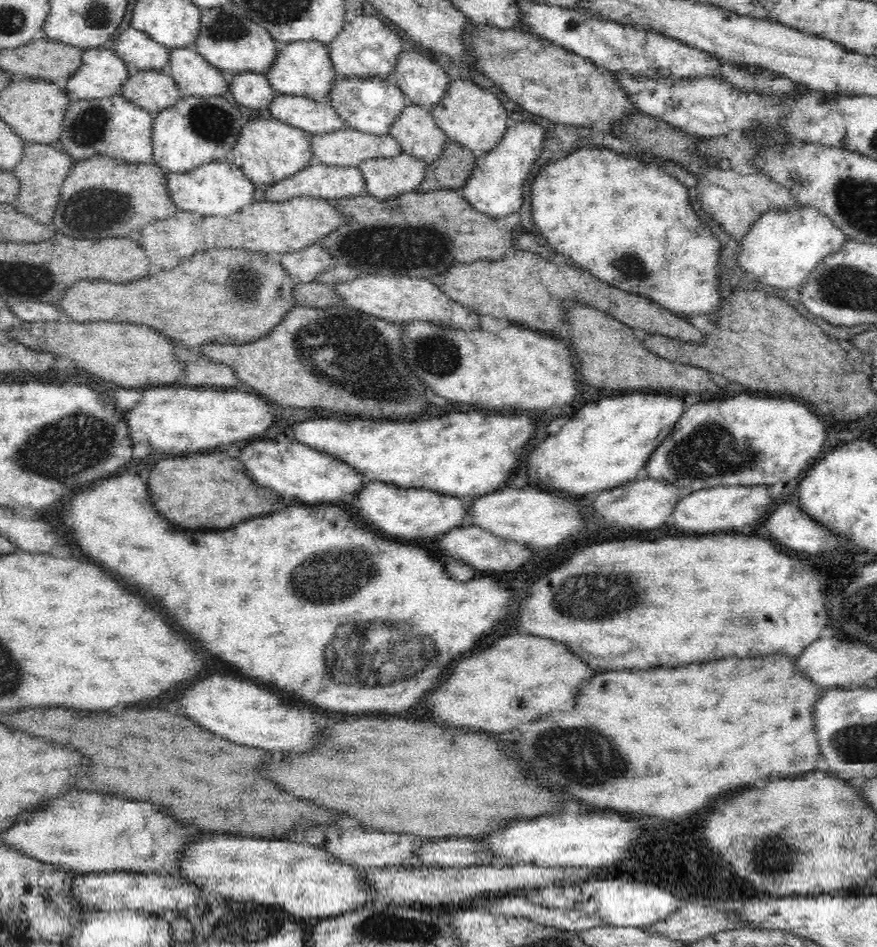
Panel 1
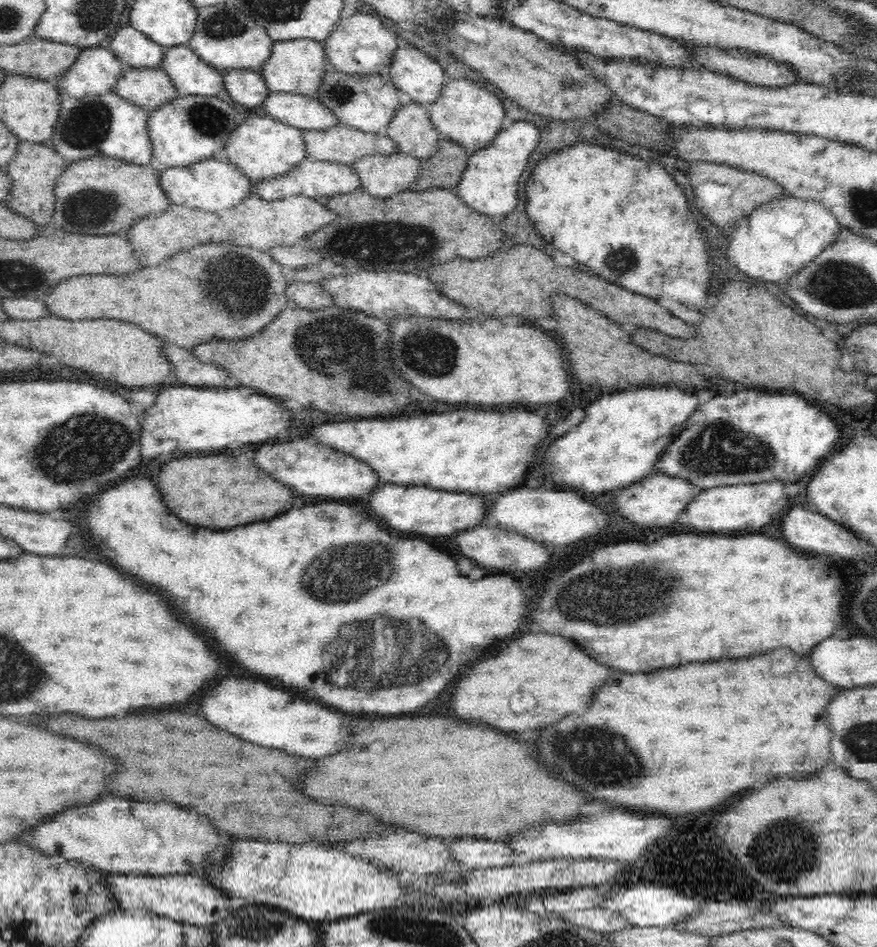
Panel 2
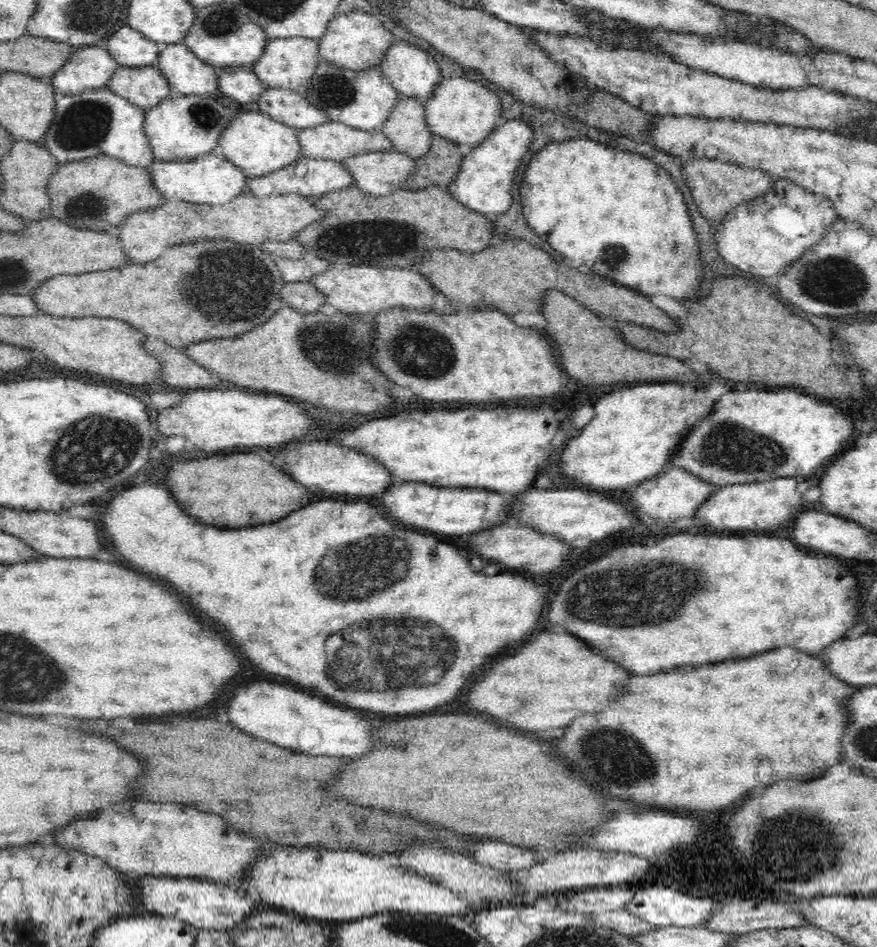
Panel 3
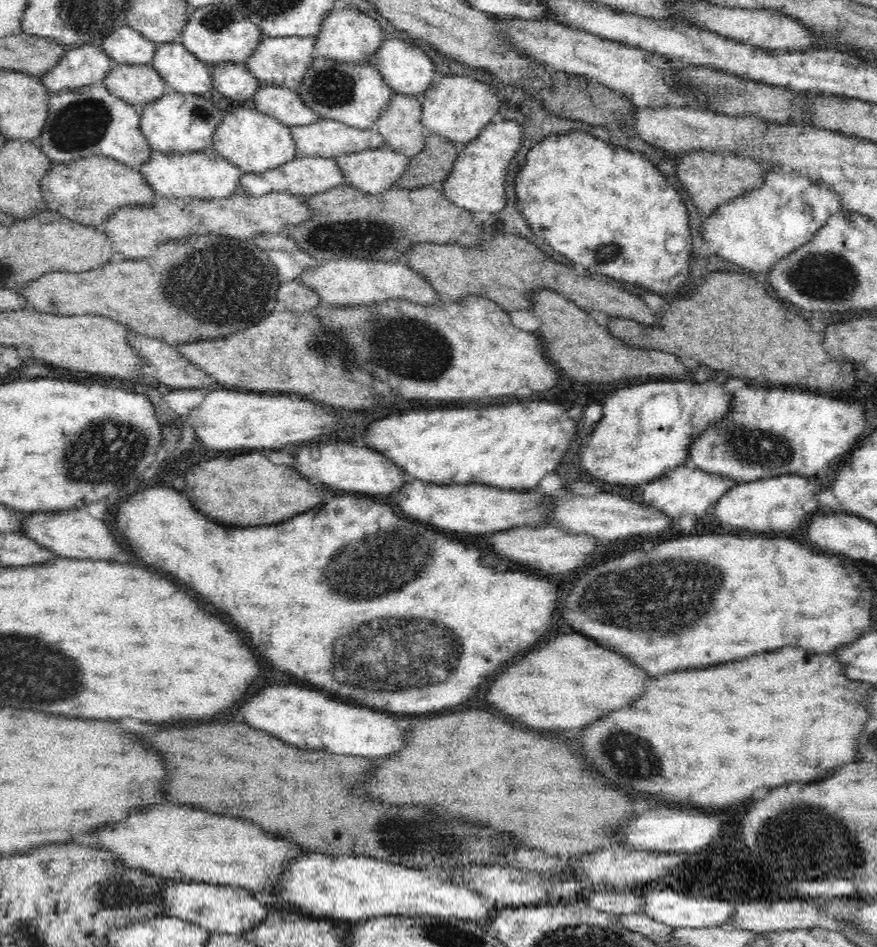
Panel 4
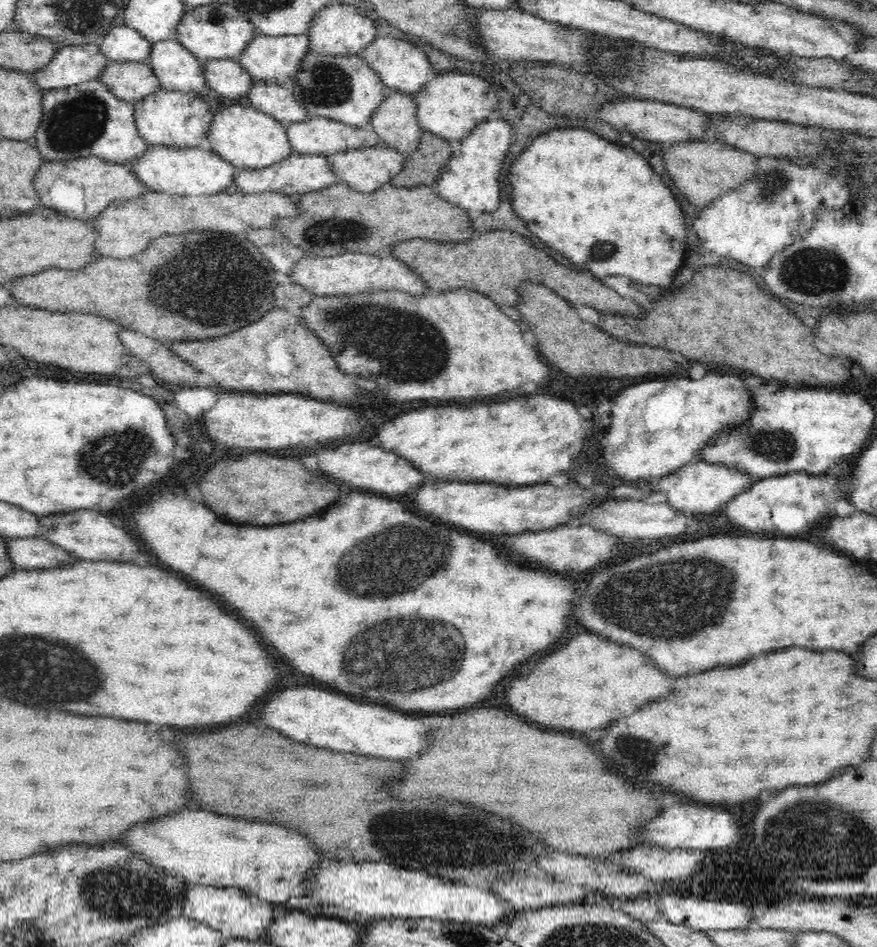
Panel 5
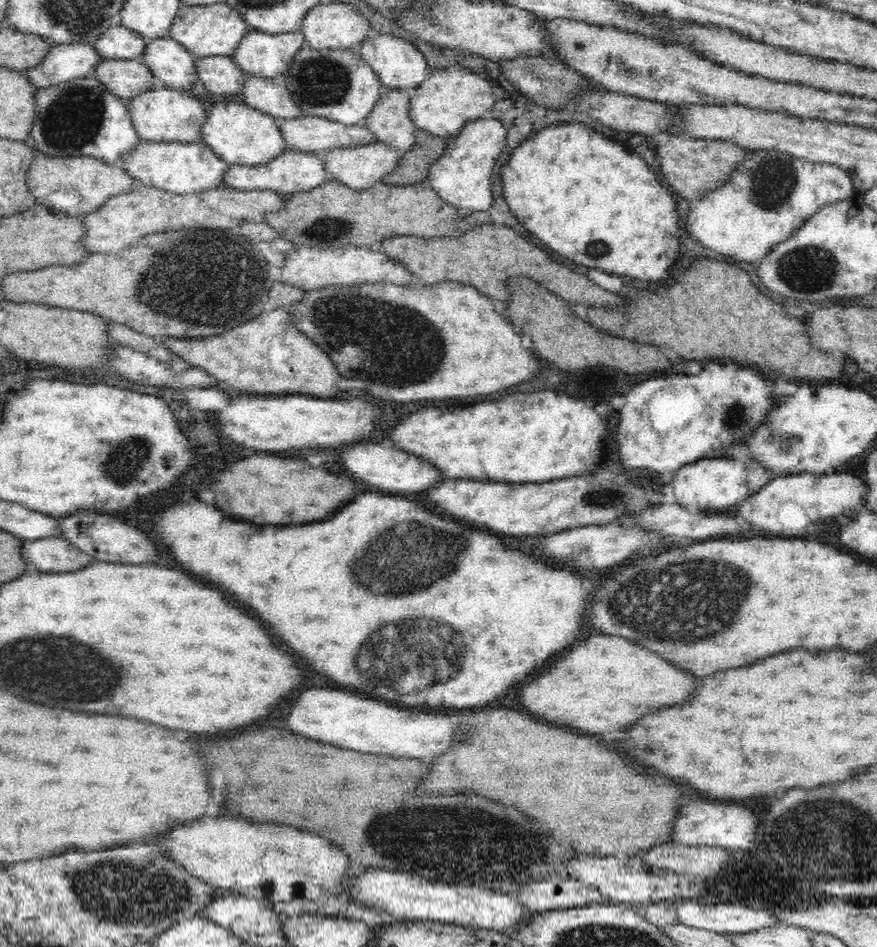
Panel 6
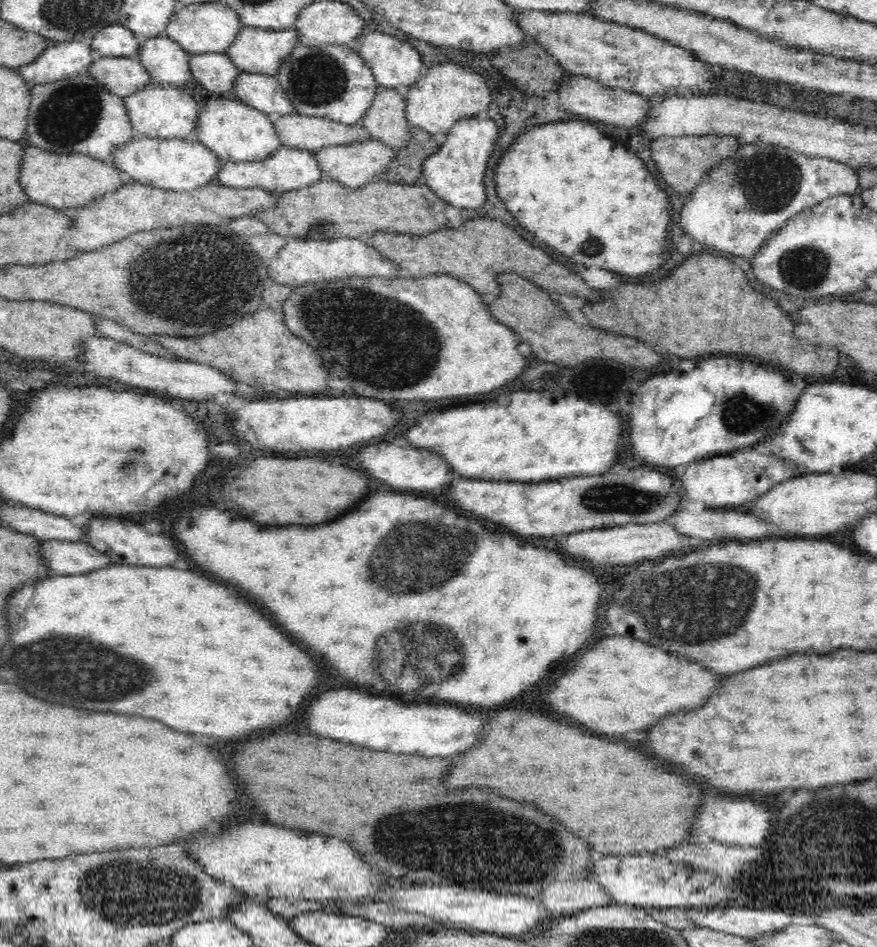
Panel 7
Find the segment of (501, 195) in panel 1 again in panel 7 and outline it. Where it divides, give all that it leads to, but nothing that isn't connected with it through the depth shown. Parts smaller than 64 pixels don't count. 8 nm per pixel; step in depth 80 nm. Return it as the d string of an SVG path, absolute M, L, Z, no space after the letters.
M485 115L459 118L446 133L442 144L429 154L422 163L421 184L426 185L438 198L446 201L448 205L461 209L477 209L484 204L484 173L488 157L493 149L494 138L496 138L496 124Z

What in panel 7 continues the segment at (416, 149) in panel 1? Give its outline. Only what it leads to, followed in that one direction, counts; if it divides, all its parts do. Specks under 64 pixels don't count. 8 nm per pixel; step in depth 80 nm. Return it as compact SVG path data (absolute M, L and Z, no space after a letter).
M379 87L360 124L373 139L399 150L409 139L410 124L406 120L404 108L402 90Z

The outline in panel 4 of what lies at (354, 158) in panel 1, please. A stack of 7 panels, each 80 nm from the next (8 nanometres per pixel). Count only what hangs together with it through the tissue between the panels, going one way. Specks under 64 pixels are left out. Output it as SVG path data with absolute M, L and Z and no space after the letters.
M318 118L310 124L304 126L291 126L290 132L295 144L295 154L300 157L324 157L336 158L354 151L377 149L386 146L384 137L373 127L359 129L348 126L340 121L331 118Z

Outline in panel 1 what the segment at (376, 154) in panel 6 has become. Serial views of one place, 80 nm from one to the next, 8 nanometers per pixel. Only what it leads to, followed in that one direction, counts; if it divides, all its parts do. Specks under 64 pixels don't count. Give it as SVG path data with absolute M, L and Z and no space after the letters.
M403 152L388 158L369 158L357 167L365 182L365 194L377 199L414 191L425 175L425 162Z

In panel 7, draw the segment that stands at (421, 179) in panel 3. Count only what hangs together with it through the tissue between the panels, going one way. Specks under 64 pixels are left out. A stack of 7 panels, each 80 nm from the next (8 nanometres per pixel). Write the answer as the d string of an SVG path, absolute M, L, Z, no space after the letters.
M410 126L408 142L401 149L395 150L392 162L375 176L375 180L407 185L420 183L424 159L439 146L440 143L436 142L430 133Z

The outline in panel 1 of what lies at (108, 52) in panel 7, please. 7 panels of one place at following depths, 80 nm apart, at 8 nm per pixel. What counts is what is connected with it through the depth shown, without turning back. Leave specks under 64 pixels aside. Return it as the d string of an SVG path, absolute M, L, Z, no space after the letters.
M133 27L118 36L112 49L131 70L165 70L169 61L169 49Z

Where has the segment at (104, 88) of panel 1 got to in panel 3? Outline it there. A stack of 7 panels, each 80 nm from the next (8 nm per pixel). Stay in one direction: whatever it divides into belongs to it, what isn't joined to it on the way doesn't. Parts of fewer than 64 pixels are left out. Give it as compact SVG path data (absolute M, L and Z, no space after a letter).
M100 44L86 45L78 51L72 51L67 61L48 79L56 97L80 94L82 91L99 89L107 84L111 74L118 68L117 62L107 49Z

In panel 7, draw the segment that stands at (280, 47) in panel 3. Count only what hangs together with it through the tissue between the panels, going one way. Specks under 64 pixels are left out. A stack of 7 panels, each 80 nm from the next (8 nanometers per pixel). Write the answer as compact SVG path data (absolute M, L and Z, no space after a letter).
M243 27L227 46L227 55L240 72L274 75L279 62L297 45L297 32Z

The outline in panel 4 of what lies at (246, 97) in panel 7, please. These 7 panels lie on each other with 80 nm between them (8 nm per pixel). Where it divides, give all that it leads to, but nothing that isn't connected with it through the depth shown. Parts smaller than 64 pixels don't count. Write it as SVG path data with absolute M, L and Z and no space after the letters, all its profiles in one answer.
M259 84L253 94L255 109L291 126L304 126L320 118L292 89Z

